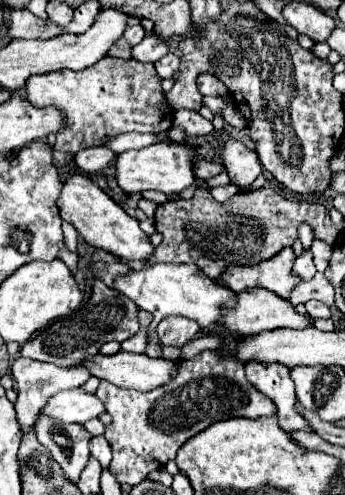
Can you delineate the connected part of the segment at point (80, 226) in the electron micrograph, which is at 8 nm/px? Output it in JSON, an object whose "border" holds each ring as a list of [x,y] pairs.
{"border":[[[72,175],[64,181],[62,195],[58,199],[58,207],[62,213],[62,219],[72,223],[78,233],[84,237],[84,241],[92,247],[104,249],[122,261],[148,261],[154,255],[154,245],[150,237],[140,229],[138,219],[130,217],[114,199],[110,199],[94,181],[82,177],[82,175]]]}

